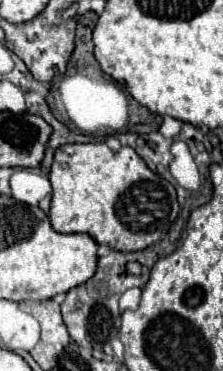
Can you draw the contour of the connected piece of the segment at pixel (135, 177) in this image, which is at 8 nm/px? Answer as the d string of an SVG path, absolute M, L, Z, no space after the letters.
M104 142L66 144L54 154L50 168L52 204L50 222L56 232L90 234L98 244L132 252L162 240L178 216L174 186L154 174L134 148L108 148Z

